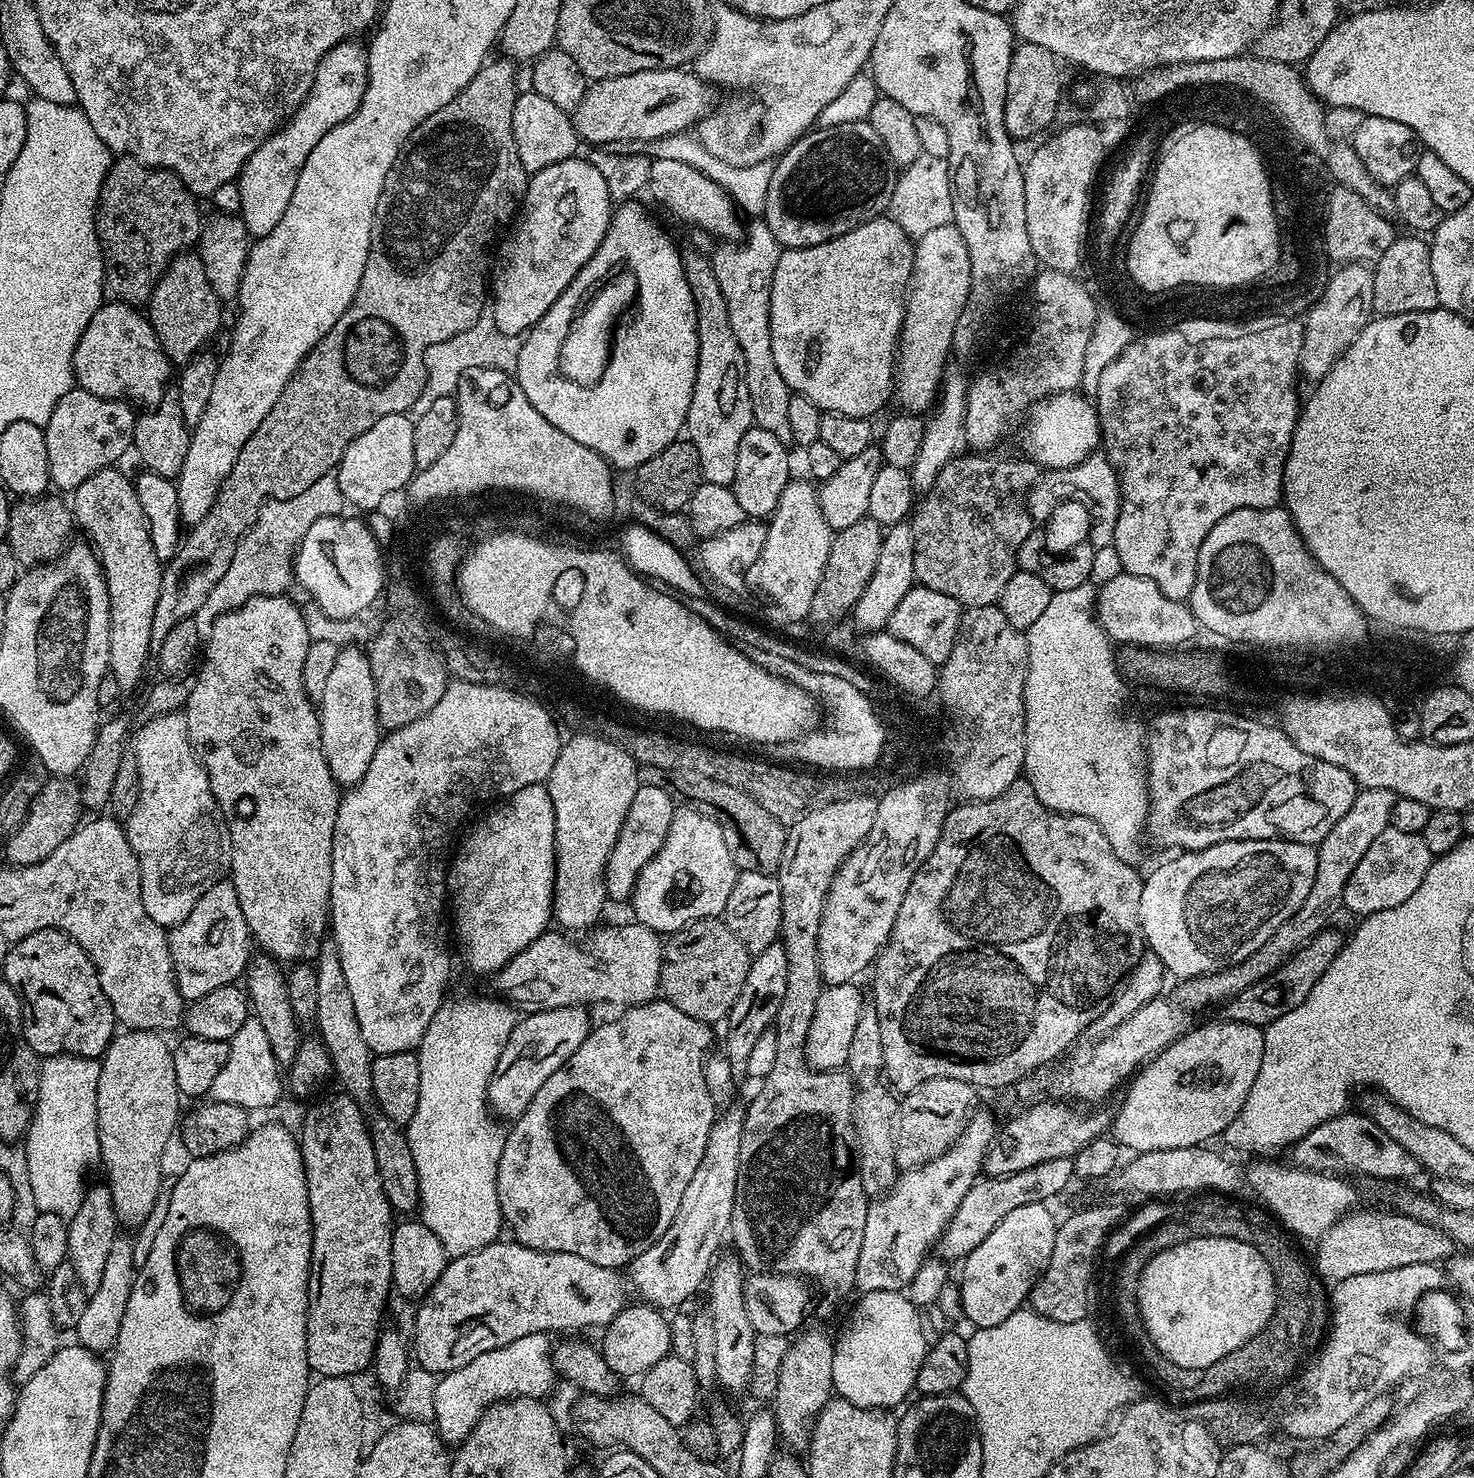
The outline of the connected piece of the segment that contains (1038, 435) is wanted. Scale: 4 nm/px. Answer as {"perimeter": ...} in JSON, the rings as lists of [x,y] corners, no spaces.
{"perimeter":[[[1079,391],[1060,392],[1057,396],[1039,400],[1032,405],[1023,424],[1024,437],[1020,440],[1023,455],[1044,470],[1078,466],[1102,444],[1100,415],[1096,413],[1095,403]]]}

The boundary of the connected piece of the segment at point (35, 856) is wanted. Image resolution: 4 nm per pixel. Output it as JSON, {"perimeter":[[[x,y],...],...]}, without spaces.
{"perimeter":[[[49,778],[45,780],[42,790],[34,798],[30,810],[15,832],[8,837],[3,845],[4,856],[9,865],[33,864],[42,862],[42,858],[50,858],[57,846],[62,846],[66,838],[81,823],[82,805],[80,789],[77,781],[72,778]]]}

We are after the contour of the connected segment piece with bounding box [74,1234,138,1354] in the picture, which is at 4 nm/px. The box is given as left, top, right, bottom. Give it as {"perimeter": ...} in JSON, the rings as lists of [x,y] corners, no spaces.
{"perimeter":[[[124,1234],[117,1235],[110,1254],[106,1254],[106,1266],[102,1266],[102,1278],[96,1288],[91,1289],[88,1305],[79,1309],[74,1325],[75,1339],[86,1350],[97,1354],[108,1354],[115,1349],[118,1330],[122,1330],[122,1318],[126,1314],[126,1302],[130,1302],[130,1290],[136,1281],[138,1268],[132,1255],[133,1241]]]}

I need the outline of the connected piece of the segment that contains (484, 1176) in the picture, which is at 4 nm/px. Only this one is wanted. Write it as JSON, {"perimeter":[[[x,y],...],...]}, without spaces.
{"perimeter":[[[464,996],[461,1000],[445,999],[438,1014],[434,1014],[430,1026],[426,1026],[426,1034],[418,1049],[418,1110],[414,1110],[414,1118],[406,1126],[410,1154],[414,1154],[414,1166],[418,1168],[419,1219],[427,1228],[434,1230],[434,1234],[438,1234],[438,1242],[442,1242],[442,1246],[452,1258],[465,1256],[482,1250],[488,1244],[497,1243],[499,1236],[496,1235],[499,1234],[500,1228],[502,1232],[504,1224],[504,1216],[500,1213],[498,1202],[496,1179],[506,1132],[503,1127],[500,1129],[495,1124],[497,1121],[490,1115],[488,1083],[494,1074],[494,1066],[498,1066],[502,1046],[506,1046],[506,1038],[510,1038],[518,1016],[503,999],[488,996]]]}

